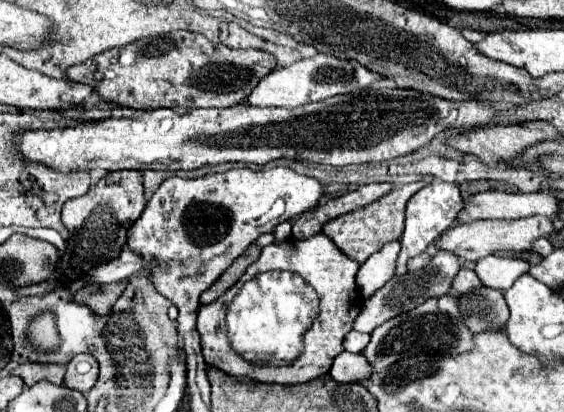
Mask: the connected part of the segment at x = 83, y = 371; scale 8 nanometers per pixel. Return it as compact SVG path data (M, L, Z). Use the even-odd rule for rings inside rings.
M89 353L78 354L67 365L65 385L69 389L77 389L81 393L89 391L99 377L99 365Z

